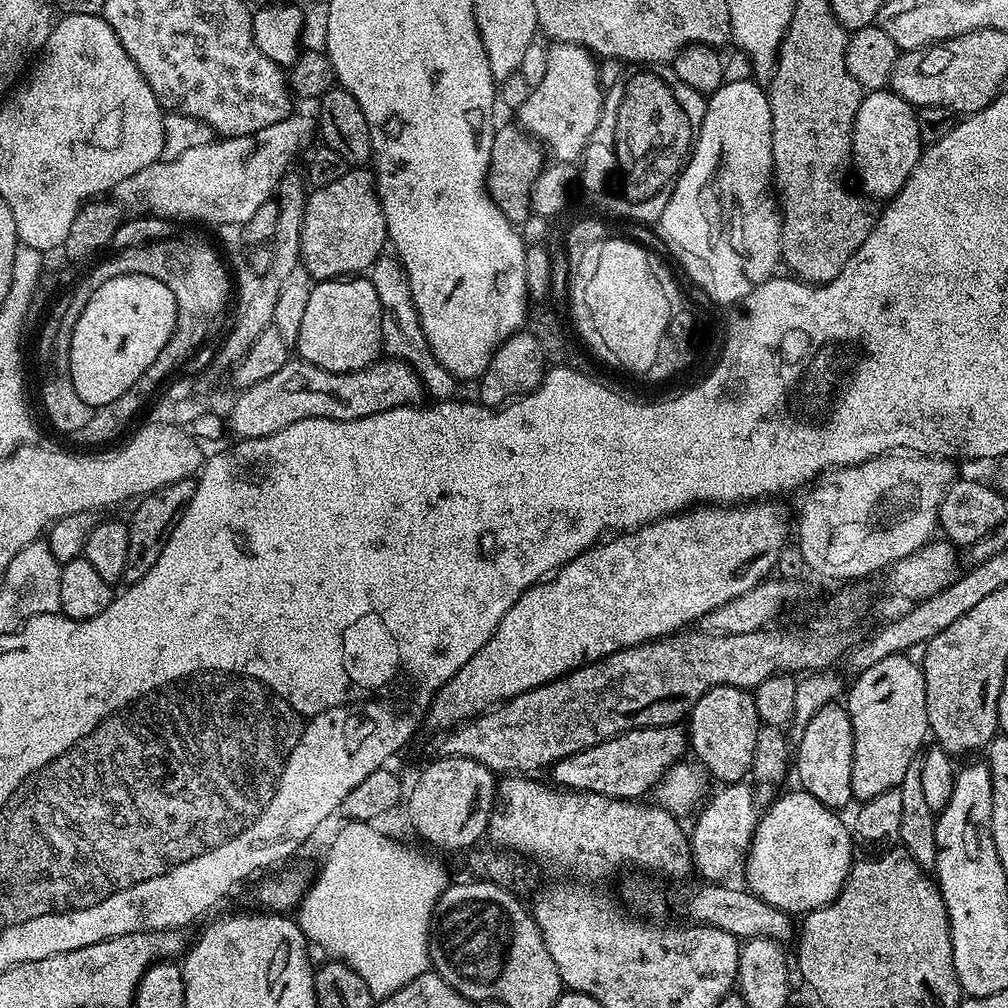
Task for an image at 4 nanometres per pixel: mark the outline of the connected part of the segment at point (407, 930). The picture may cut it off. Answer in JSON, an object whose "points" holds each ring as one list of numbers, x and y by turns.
{"points":[[349,820,341,823,340,833,328,848,328,857,320,868,320,877,311,881,304,899,298,905,298,923,309,945,321,948,334,960,341,960,370,990,376,1001,402,990,414,978,429,971,428,923,432,920,432,907,448,889,450,877,440,864,419,856,412,848,383,836,367,820]]}

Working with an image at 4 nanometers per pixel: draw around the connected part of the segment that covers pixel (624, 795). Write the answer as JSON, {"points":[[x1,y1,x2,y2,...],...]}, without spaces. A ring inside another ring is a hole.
{"points":[[664,724,661,728,632,728,629,732,619,732,600,744,590,746,586,750,576,752,565,760,557,760,551,765,550,777,553,785,574,792,593,792,608,796,612,800,636,800,642,798,655,787,657,781,675,764,681,763,686,756,686,732,683,727,674,724]]}

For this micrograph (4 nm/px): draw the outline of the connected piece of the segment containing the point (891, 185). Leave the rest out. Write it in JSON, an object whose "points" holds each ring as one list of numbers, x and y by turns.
{"points":[[891,90,869,91,858,106,858,114,854,118,852,127,852,166,855,179,856,176,860,179,859,187,863,195,873,201,884,202,897,196,904,183,910,178,912,171,916,169,916,163,920,160,922,151,916,113,917,109,913,105,906,103,897,92]]}

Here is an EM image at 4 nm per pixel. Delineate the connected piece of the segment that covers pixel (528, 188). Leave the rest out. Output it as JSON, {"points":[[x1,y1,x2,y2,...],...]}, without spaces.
{"points":[[515,123,512,124,504,124,501,128,499,125,492,133,492,149,490,150,490,166,488,167,488,182,486,187,488,197,496,204,498,210,502,210,502,214,506,219,513,222,521,222,520,220,533,215,530,203,532,199,532,183,545,167,546,159,544,160,544,156,546,157,546,152,535,136,528,135,523,128]]}

